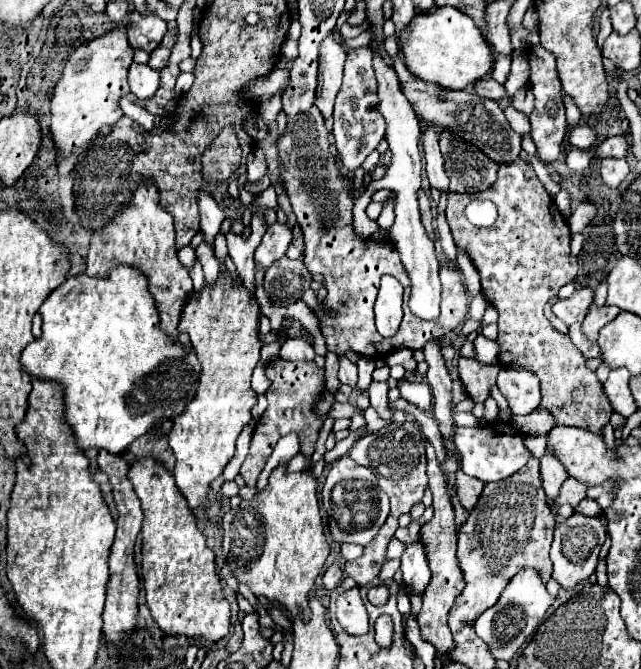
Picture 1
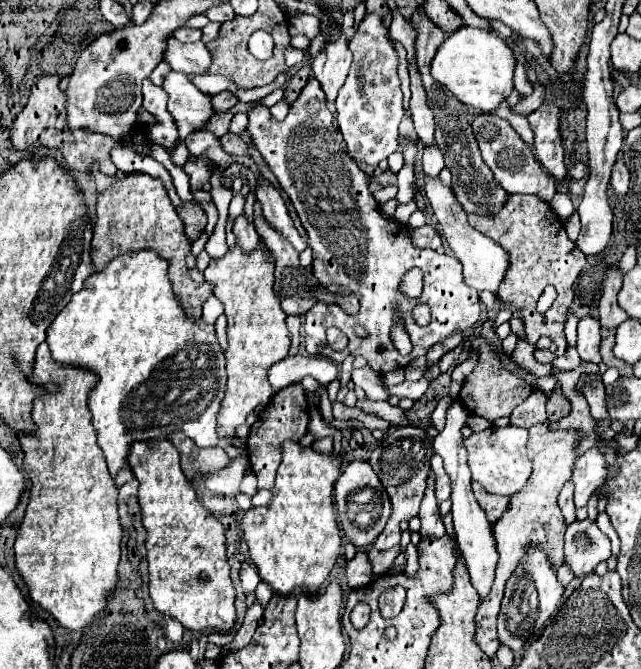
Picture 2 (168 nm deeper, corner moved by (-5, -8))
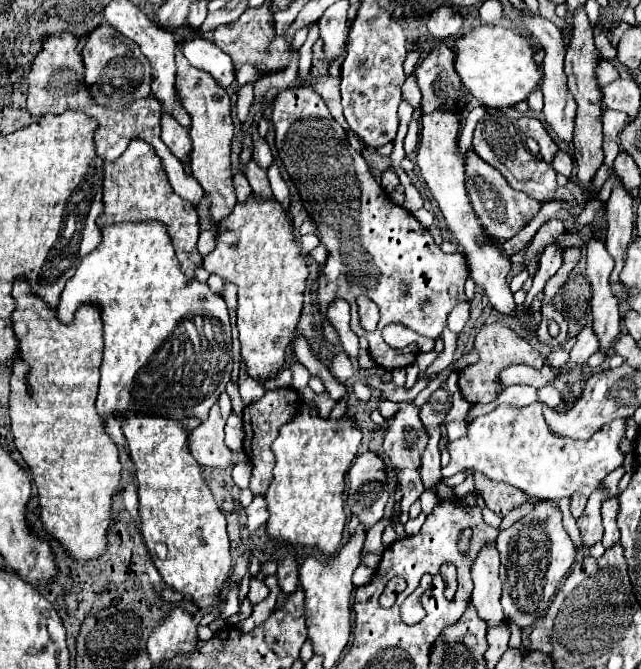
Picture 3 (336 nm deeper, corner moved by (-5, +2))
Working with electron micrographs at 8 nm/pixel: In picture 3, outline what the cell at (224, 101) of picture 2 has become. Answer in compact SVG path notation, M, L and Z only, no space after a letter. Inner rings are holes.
M179 47L175 51L175 57L177 57L177 89L185 111L191 115L191 139L193 139L191 171L193 171L193 177L199 181L199 185L205 189L205 195L211 199L213 223L219 223L219 219L225 213L231 213L231 209L237 203L235 191L233 191L233 179L229 171L231 141L235 135L229 95L225 87L219 85L217 79L189 65L189 61L185 61L185 57L179 53ZM201 121L207 123L207 127L201 127Z

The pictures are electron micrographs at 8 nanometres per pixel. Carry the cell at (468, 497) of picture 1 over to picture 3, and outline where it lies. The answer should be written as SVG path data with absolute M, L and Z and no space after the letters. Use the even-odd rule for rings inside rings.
M475 473L475 489L485 499L485 505L501 517L529 499L521 489L515 489L513 485L495 483L487 477L483 477L483 473Z

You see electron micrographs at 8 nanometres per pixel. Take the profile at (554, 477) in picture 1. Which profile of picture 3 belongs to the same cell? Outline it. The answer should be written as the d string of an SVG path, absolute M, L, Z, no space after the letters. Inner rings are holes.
M573 493L569 499L571 499L571 515L577 519L583 513L587 499L583 495L579 495L579 493Z

